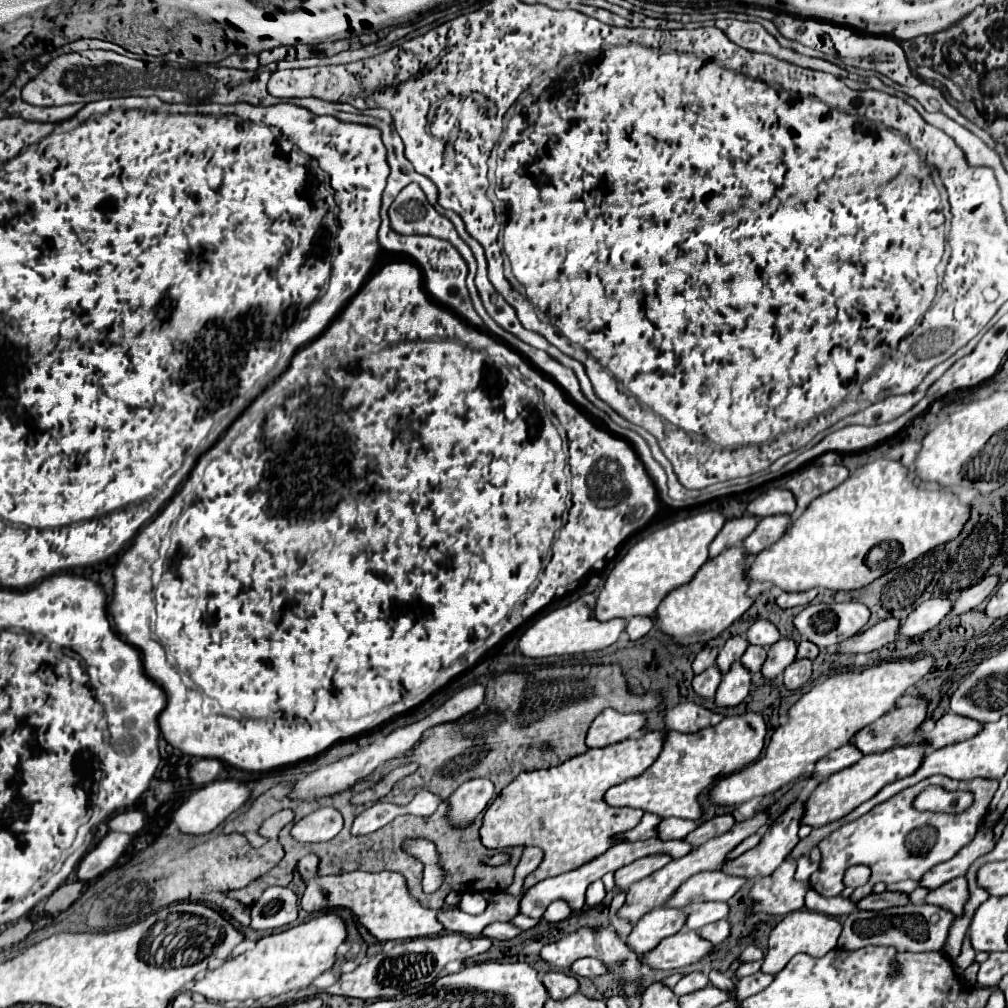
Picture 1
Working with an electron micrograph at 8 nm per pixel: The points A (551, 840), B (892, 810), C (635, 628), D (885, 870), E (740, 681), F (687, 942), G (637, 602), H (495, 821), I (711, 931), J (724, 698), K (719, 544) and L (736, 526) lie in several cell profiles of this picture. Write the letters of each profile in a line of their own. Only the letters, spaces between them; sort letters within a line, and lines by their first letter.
A H
B D
C
E J
F
G
I
K L

